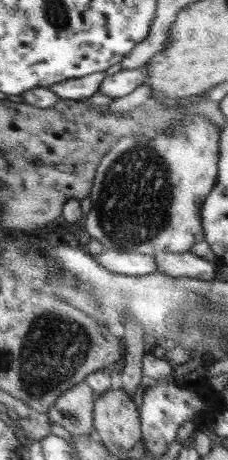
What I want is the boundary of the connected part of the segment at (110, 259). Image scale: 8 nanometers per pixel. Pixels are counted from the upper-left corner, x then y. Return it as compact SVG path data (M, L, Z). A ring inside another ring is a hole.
M104 249L103 253L94 255L103 268L126 275L147 275L157 272L153 254L134 252L117 253L113 249Z

